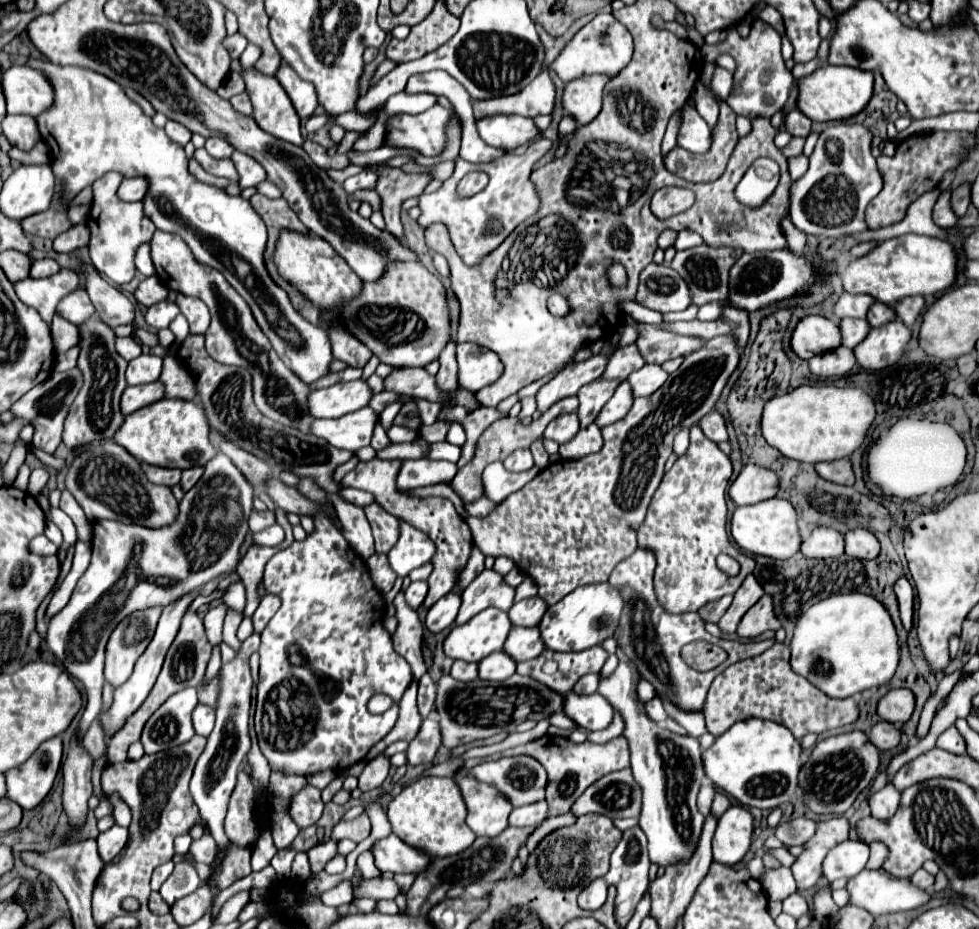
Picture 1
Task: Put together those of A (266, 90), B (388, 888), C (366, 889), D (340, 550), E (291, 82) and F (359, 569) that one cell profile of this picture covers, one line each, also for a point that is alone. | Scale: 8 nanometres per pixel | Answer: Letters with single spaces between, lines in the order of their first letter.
A
B C
D F
E

